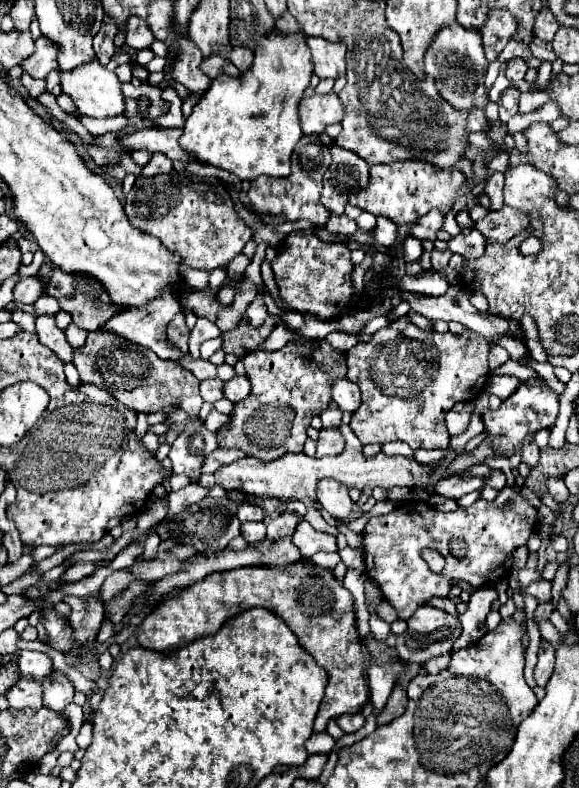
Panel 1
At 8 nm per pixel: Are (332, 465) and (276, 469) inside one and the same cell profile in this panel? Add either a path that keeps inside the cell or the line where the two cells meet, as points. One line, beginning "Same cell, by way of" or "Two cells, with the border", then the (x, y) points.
Same cell, by way of (304, 470)

